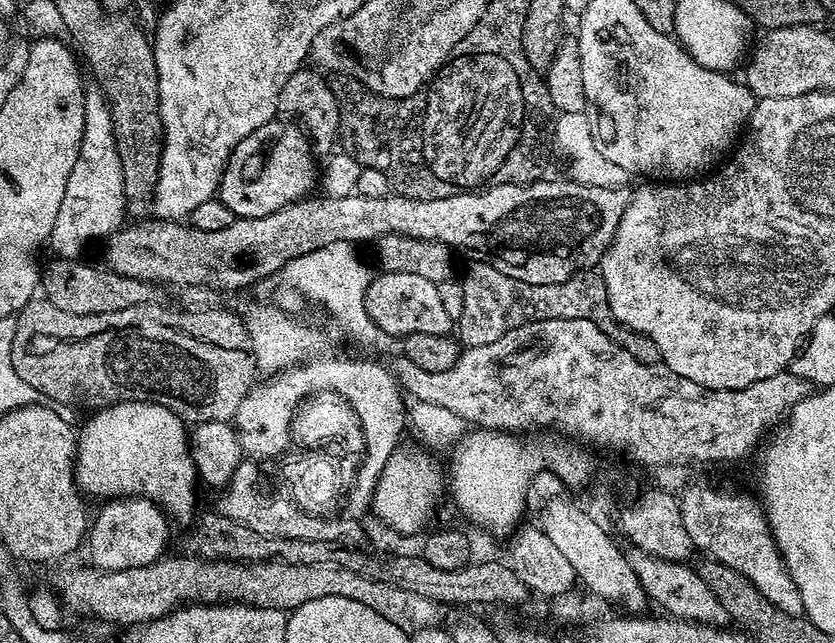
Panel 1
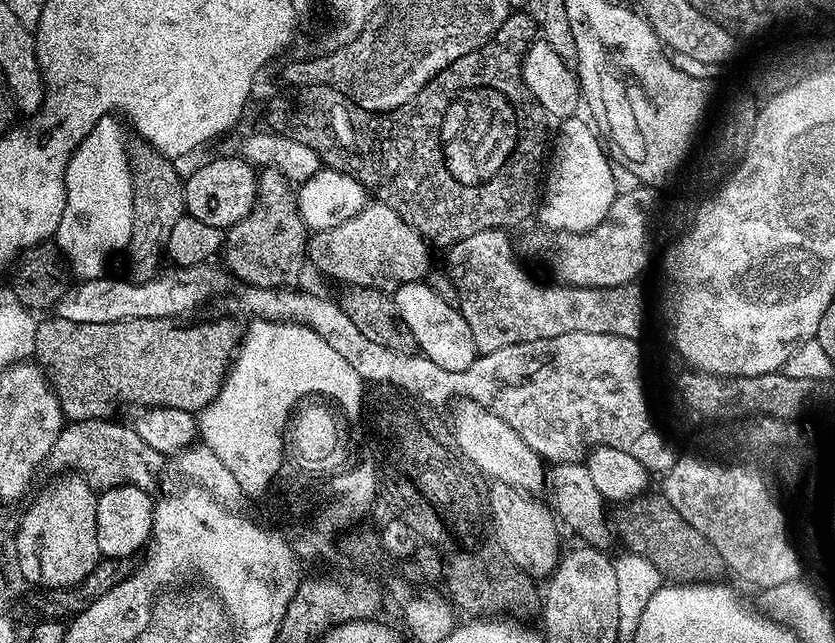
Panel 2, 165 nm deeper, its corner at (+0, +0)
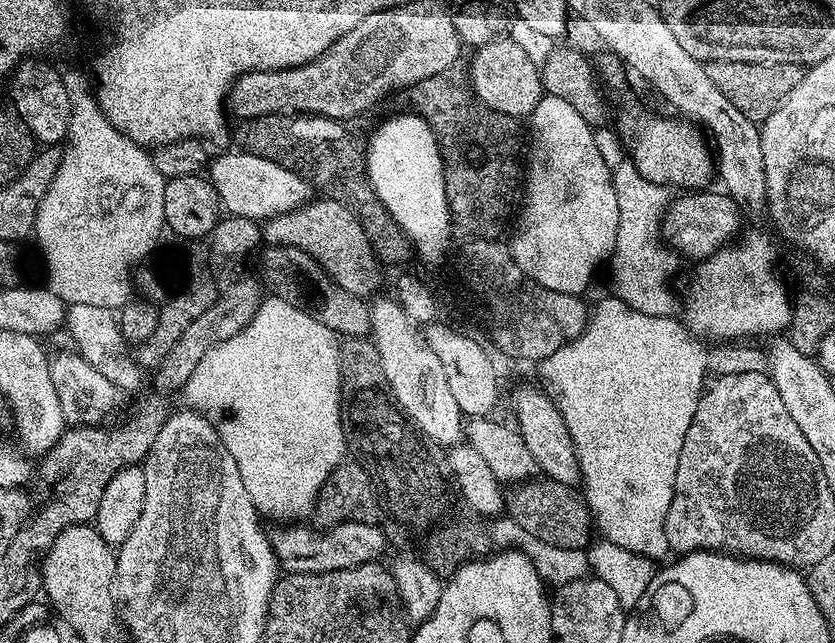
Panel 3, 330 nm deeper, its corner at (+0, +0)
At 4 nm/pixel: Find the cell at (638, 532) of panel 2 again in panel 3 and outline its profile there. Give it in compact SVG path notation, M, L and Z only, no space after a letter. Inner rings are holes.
M547 478L516 482L506 492L506 512L536 538L569 550L587 549L594 540L594 521L583 495L573 485Z

